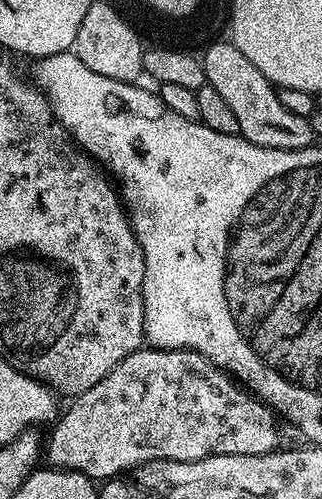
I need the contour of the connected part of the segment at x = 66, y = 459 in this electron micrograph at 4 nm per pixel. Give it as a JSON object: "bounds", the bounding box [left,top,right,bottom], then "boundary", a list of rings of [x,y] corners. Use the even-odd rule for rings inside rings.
{"bounds":[45,346,279,481],"boundary":[[[144,346],[135,351],[121,365],[117,365],[93,389],[85,389],[85,393],[74,396],[66,404],[65,410],[60,414],[57,420],[57,428],[51,436],[45,439],[45,459],[48,459],[52,468],[60,471],[76,471],[85,477],[96,481],[106,481],[122,476],[124,473],[134,472],[136,467],[145,465],[149,461],[201,461],[201,457],[210,455],[264,455],[270,451],[276,450],[279,443],[279,427],[277,416],[262,399],[251,394],[246,387],[235,382],[226,371],[222,371],[213,361],[209,361],[201,353],[196,351],[186,351],[185,349],[165,349],[164,347]]]}

